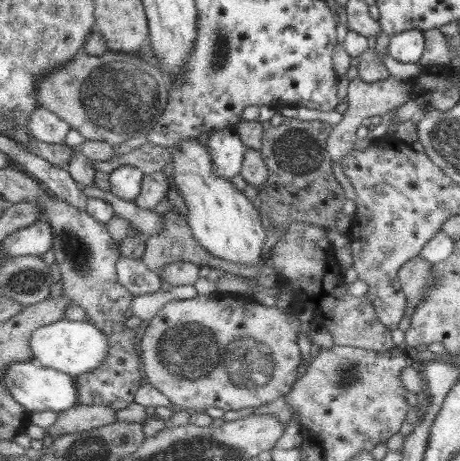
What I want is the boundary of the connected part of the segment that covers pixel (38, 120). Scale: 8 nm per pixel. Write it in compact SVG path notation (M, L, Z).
M35 108L28 116L28 131L37 140L49 144L61 144L71 129L57 115L45 108Z

